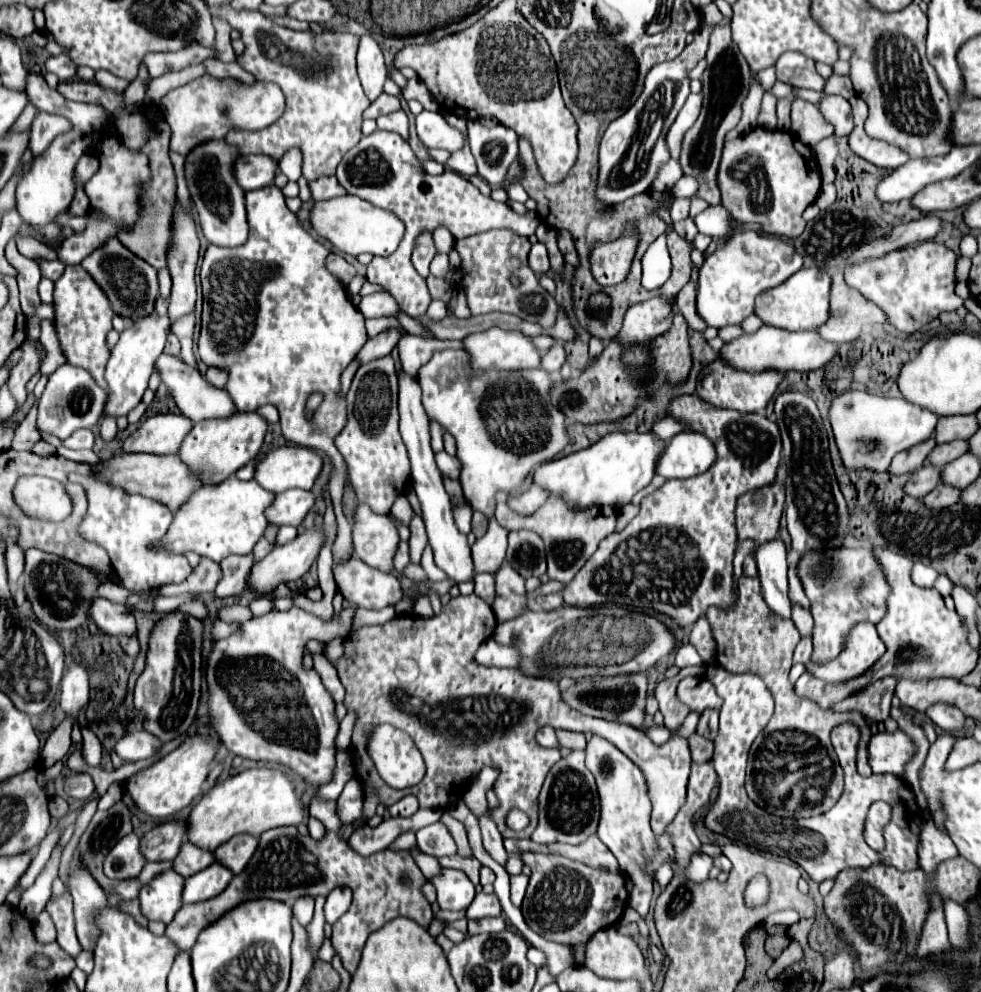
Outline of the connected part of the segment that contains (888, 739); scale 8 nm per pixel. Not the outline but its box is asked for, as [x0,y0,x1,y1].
[868,730,916,780]

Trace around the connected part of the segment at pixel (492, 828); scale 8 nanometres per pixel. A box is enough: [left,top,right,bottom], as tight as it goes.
[478,810,508,864]

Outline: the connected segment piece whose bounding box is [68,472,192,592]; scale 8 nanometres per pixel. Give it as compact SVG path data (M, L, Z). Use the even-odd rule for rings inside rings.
M72 472L68 478L72 482L80 482L88 494L88 512L78 526L78 536L102 546L108 552L124 588L142 592L162 584L178 584L190 576L192 566L188 564L186 556L158 548L160 538L164 538L168 530L168 508L164 504L152 498L142 498L140 494L128 494L126 490L120 490L120 486L112 486L90 474L82 476ZM148 546L154 548L148 550Z

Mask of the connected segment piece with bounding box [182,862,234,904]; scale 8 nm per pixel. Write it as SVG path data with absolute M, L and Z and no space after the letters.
M214 862L212 866L204 868L202 872L196 872L192 878L186 880L184 894L182 894L184 904L202 902L202 900L208 900L208 898L220 894L224 890L224 886L228 886L232 876L234 874L220 862Z

